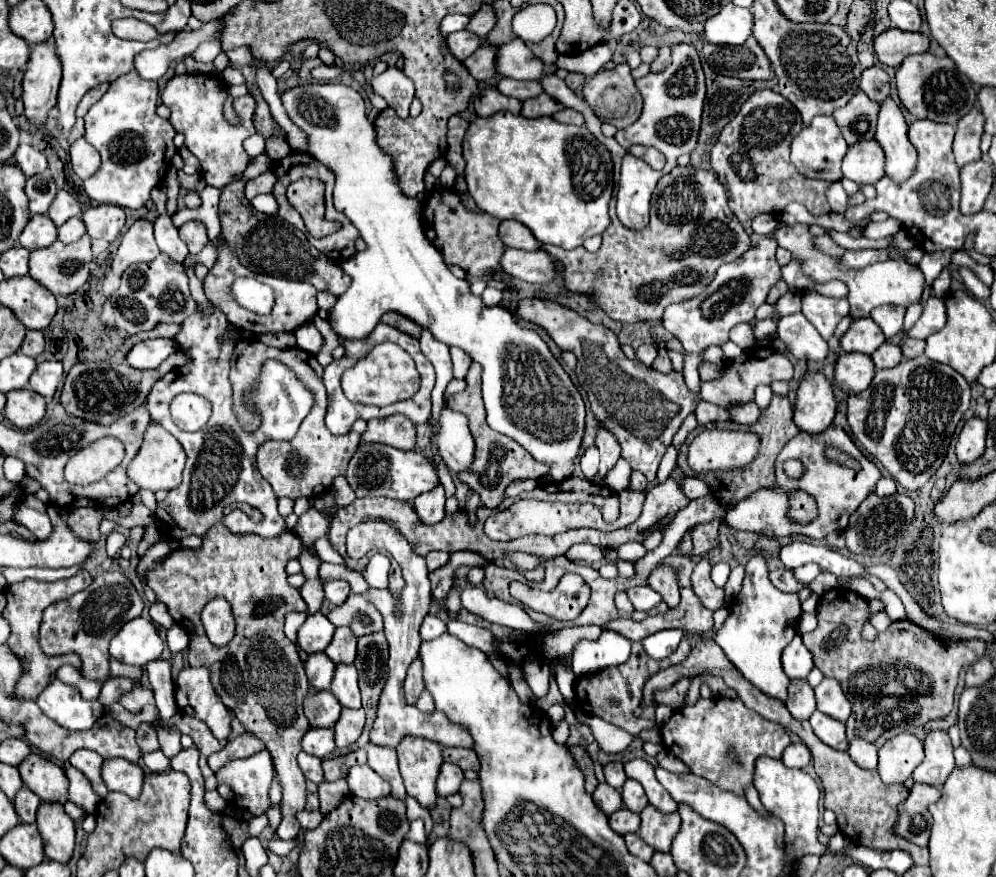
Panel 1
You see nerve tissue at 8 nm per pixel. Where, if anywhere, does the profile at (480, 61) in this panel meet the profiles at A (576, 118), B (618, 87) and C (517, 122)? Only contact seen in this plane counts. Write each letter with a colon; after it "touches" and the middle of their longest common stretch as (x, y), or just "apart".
A: apart
B: apart
C: apart

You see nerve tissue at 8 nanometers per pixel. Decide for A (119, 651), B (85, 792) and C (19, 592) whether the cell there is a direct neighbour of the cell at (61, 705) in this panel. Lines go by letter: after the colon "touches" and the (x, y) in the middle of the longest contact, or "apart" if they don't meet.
A: apart
B: apart
C: touches (44, 687)

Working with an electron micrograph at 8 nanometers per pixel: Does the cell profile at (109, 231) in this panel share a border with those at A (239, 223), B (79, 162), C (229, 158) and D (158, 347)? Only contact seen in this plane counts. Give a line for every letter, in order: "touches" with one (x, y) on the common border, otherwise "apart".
A: apart
B: apart
C: apart
D: apart

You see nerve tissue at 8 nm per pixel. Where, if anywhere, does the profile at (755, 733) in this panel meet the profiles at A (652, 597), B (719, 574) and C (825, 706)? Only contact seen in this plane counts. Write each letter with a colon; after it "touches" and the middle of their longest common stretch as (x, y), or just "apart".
A: apart
B: apart
C: apart

